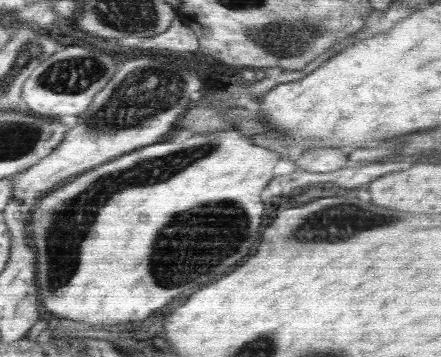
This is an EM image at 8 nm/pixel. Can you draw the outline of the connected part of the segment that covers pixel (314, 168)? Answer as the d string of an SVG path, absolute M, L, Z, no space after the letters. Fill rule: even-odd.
M338 147L306 151L295 160L297 170L308 172L334 172L346 167L348 150Z

